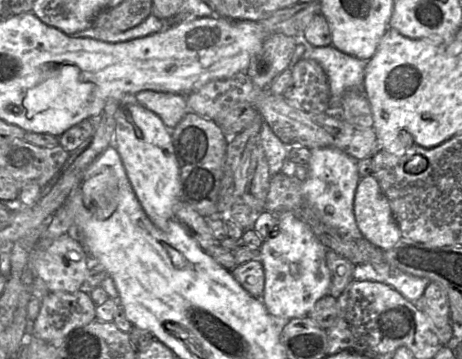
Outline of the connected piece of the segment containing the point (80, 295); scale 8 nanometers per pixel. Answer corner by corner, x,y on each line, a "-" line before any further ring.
86,290
50,292
41,301
37,318
31,321
30,335
57,342
73,330
96,320
96,304

